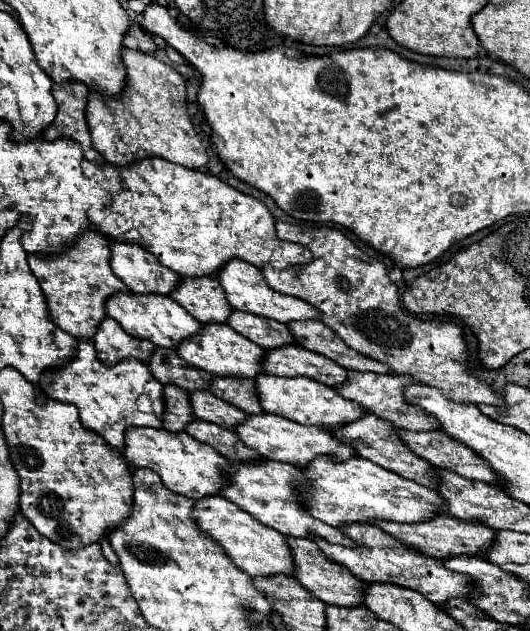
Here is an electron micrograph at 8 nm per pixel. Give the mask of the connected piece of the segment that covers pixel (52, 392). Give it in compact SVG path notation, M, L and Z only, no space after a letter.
M78 339L78 347L72 359L56 369L48 369L40 377L40 387L52 399L74 403L80 411L82 425L90 427L106 439L114 449L124 447L124 431L132 425L138 427L162 427L162 383L158 383L144 363L138 359L124 359L116 365L104 365L94 351L90 339Z

